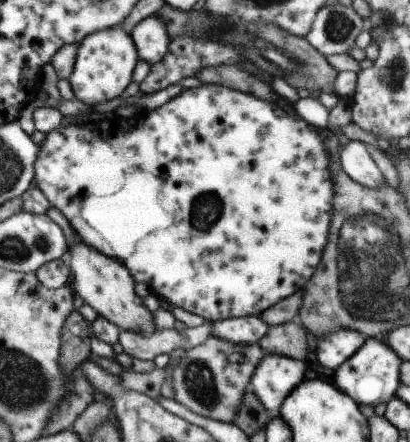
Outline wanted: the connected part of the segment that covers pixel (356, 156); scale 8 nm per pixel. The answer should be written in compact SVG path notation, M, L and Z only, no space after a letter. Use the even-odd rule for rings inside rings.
M348 141L340 148L340 167L353 181L369 189L377 189L384 183L361 141Z

